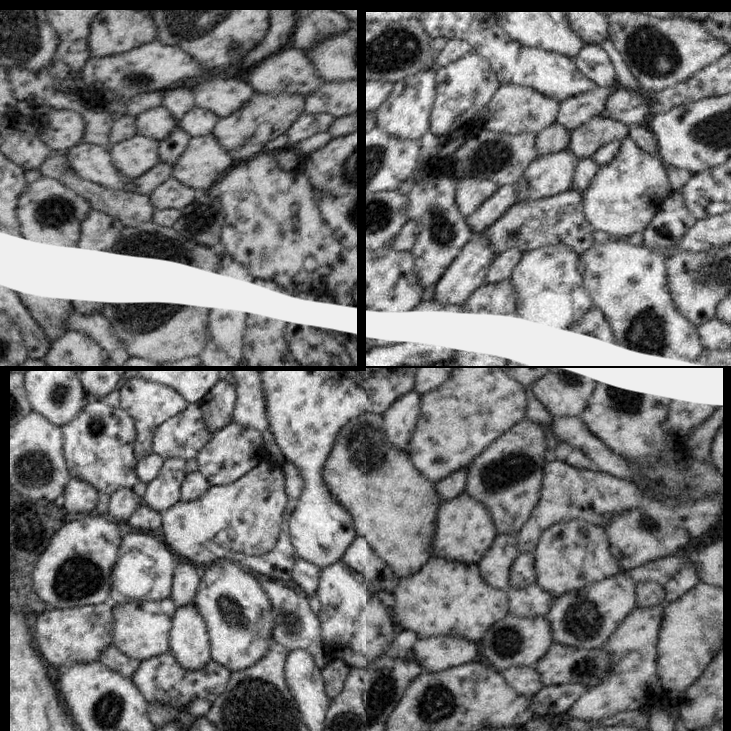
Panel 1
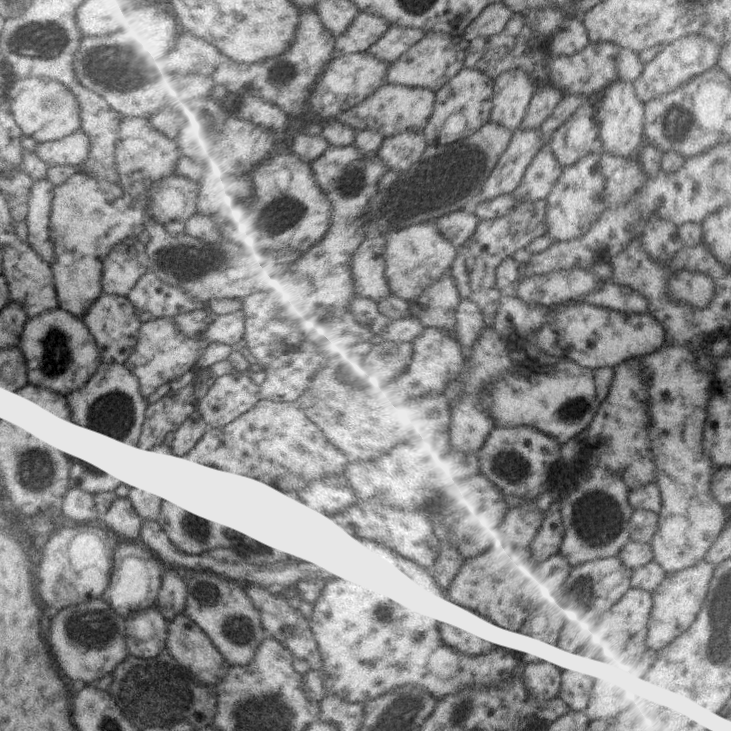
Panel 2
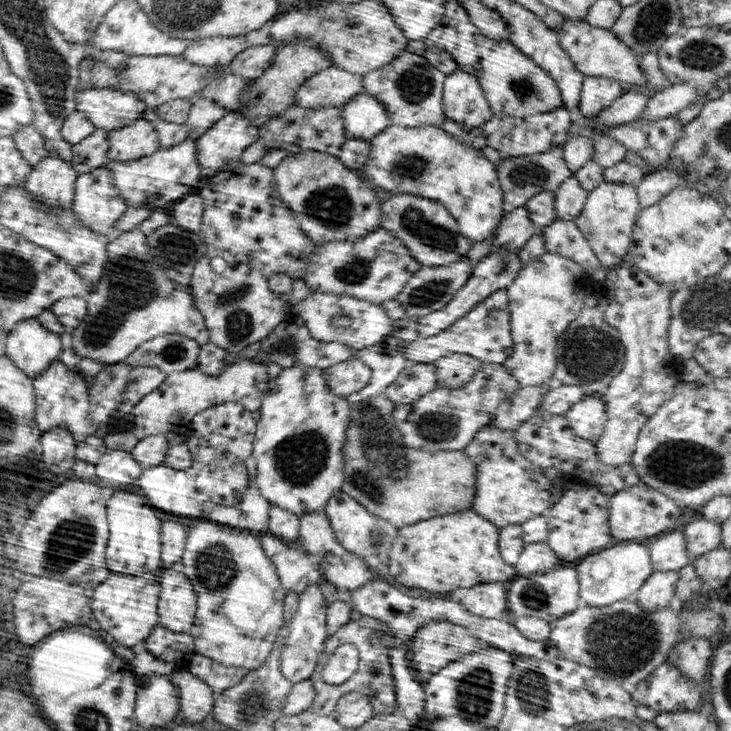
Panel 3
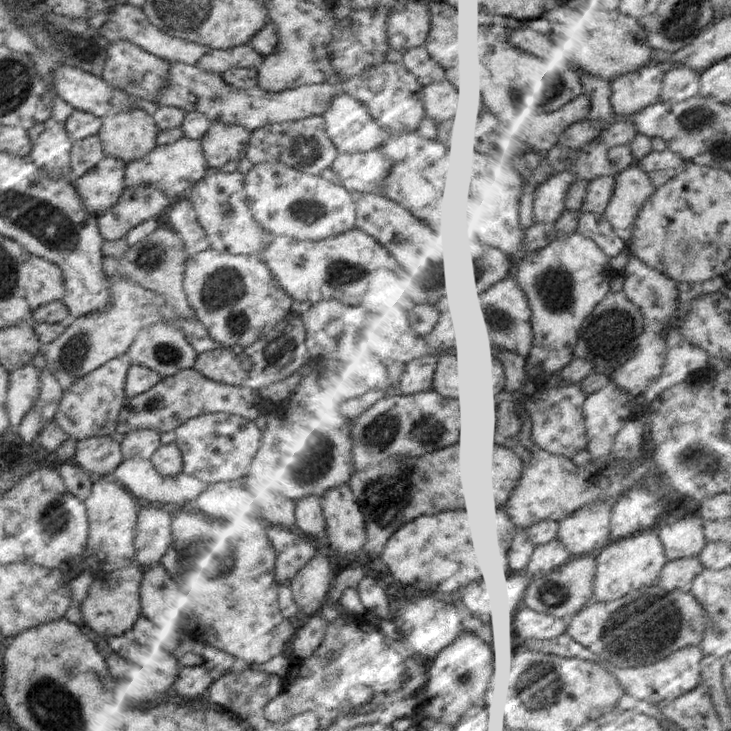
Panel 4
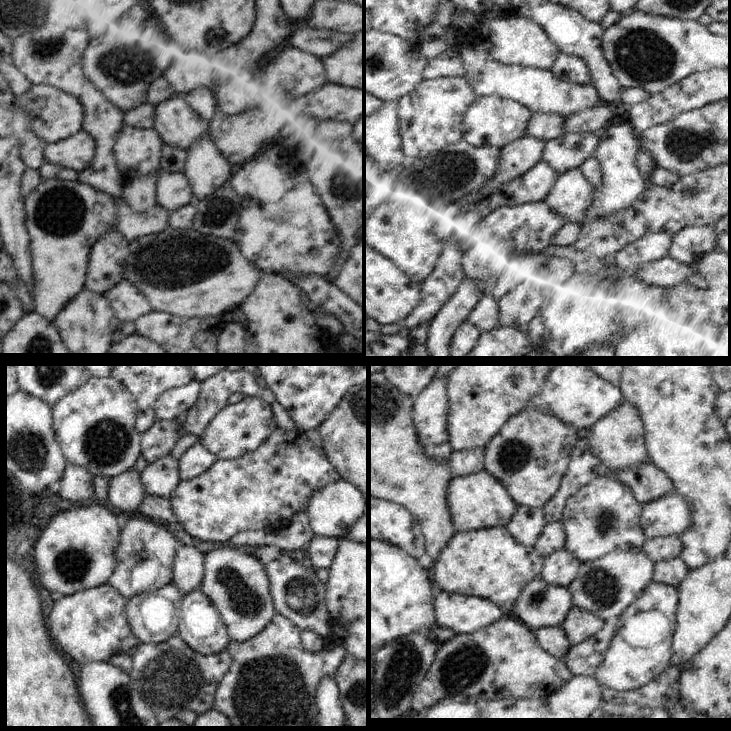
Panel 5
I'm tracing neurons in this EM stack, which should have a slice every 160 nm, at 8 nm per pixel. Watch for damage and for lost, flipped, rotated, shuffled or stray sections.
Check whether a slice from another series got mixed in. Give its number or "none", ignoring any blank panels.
none

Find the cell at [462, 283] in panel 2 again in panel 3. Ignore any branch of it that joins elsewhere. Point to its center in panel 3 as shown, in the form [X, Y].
[565, 238]

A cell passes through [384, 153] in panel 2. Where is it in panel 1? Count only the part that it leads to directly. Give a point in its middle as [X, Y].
[406, 111]

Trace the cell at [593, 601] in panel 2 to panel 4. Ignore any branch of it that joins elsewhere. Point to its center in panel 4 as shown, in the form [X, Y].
[633, 563]

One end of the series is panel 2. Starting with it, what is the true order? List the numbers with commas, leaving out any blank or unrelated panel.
2, 5, 1, 3, 4

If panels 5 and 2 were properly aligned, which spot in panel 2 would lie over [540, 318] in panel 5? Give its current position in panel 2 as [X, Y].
[534, 314]

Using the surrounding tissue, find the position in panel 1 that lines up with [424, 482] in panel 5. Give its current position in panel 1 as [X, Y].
[399, 516]

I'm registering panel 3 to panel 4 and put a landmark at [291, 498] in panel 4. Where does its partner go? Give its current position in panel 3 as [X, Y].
[289, 498]

